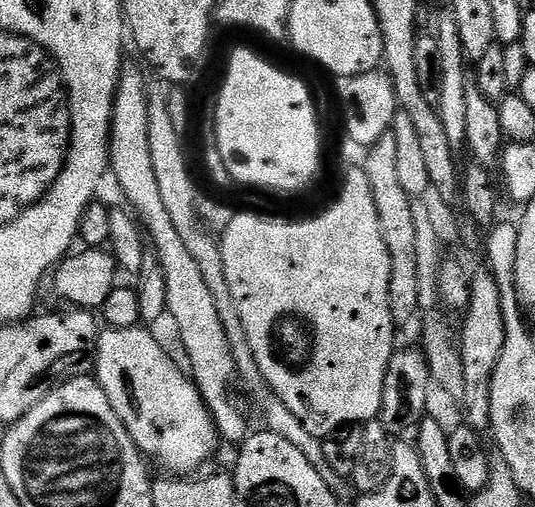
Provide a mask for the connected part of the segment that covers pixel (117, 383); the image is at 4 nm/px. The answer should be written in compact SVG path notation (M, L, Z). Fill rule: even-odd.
M141 326L132 329L106 329L98 336L96 348L96 378L104 389L112 409L120 417L124 429L132 437L139 451L147 460L159 463L163 472L178 477L190 477L201 472L220 444L220 436L214 428L214 419L202 400L193 378L170 360L170 355Z

